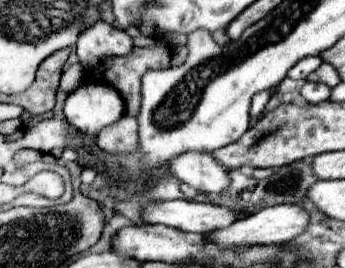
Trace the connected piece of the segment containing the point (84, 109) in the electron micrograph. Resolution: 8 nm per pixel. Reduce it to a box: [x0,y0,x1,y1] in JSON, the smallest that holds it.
[64,82,125,134]

